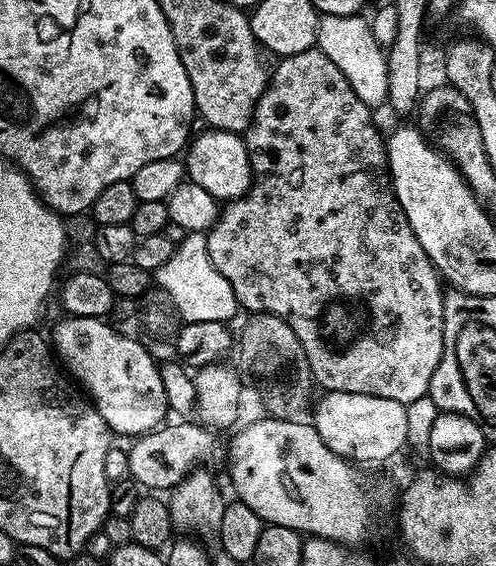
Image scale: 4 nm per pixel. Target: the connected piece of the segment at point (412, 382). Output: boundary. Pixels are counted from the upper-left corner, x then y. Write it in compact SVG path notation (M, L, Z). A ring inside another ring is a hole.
M311 48L296 52L295 55L283 57L278 63L278 67L273 67L270 83L256 104L254 118L244 131L252 175L250 191L243 198L227 201L221 207L216 224L206 234L208 256L216 272L220 272L220 276L224 276L228 284L232 284L232 292L236 292L236 300L243 311L275 314L289 324L292 332L296 332L296 340L300 340L304 356L308 356L313 381L317 385L319 382L323 391L364 393L403 403L427 397L432 372L436 372L436 364L440 364L440 356L444 352L443 283L420 240L416 240L406 213L394 196L384 138L383 135L378 135L378 130L374 127L371 107L366 106L364 100L356 96L356 92L352 92L352 84L348 84L344 72L340 72L340 68L336 68L336 64L332 64L332 60L328 60L322 50Z

